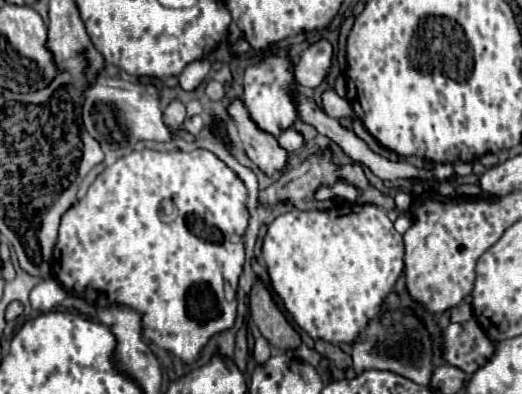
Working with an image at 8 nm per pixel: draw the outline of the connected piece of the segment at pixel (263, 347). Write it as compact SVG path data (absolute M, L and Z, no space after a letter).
M258 336L256 344L254 344L254 360L256 360L256 364L262 366L264 362L268 362L270 356L272 356L270 354L270 344L262 336Z

